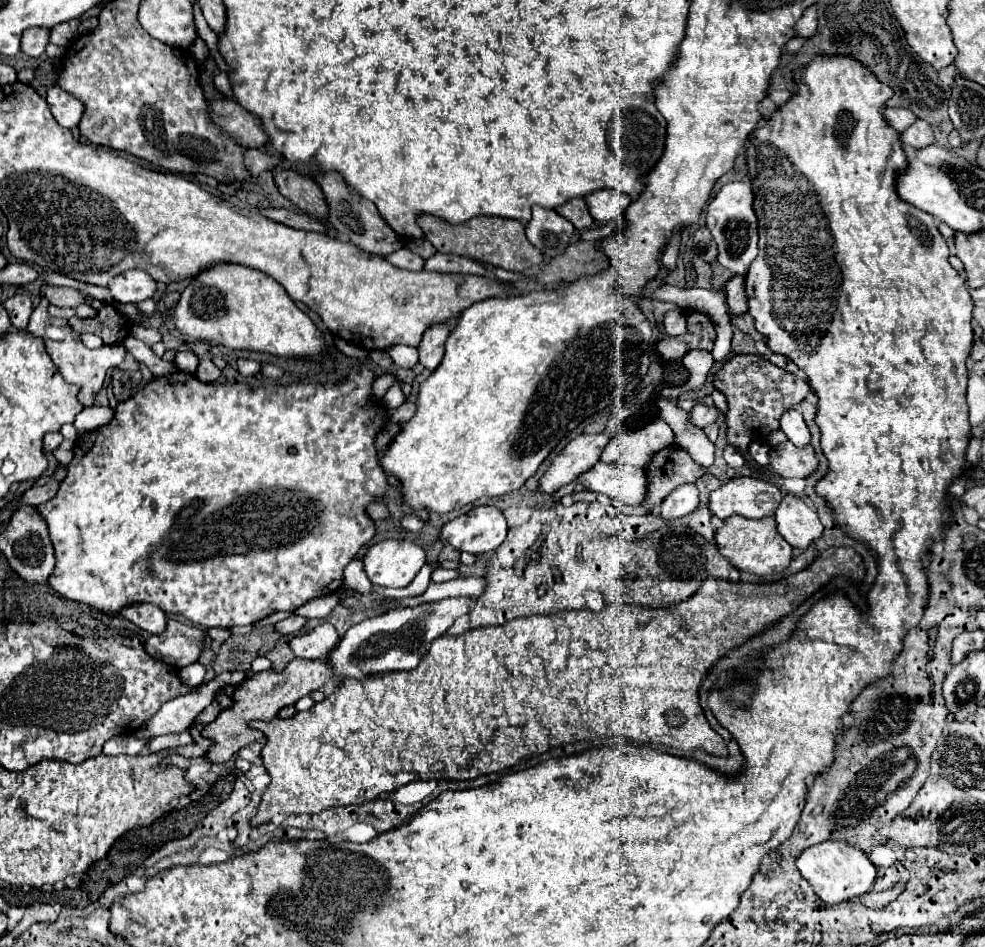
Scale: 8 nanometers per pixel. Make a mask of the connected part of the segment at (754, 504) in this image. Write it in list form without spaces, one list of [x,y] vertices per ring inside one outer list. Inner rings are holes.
[[[734,477],[710,493],[708,507],[720,519],[730,515],[762,519],[772,515],[780,501],[782,491],[774,483],[756,477]]]

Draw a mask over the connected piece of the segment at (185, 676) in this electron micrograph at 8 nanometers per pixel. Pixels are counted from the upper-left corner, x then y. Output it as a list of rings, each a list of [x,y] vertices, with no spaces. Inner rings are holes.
[[[199,662],[179,670],[179,677],[182,679],[182,683],[186,683],[186,685],[194,685],[194,687],[196,687],[196,685],[202,685],[204,675],[206,675],[206,667]]]

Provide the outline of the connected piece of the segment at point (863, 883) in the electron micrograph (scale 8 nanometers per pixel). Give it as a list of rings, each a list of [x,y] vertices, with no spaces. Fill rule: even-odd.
[[[826,841],[808,847],[796,861],[796,867],[800,869],[802,877],[812,885],[814,893],[826,903],[836,905],[842,901],[850,901],[854,897],[864,895],[870,891],[874,879],[876,879],[876,867],[870,863],[864,851],[858,847],[852,847],[844,841]]]

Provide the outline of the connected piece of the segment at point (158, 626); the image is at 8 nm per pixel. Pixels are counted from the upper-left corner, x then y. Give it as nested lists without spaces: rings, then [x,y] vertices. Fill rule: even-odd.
[[[144,603],[144,605],[134,605],[134,607],[126,607],[122,609],[122,617],[130,619],[134,625],[138,625],[140,629],[152,633],[152,635],[158,635],[166,629],[166,615],[162,609],[150,605],[150,603]]]

